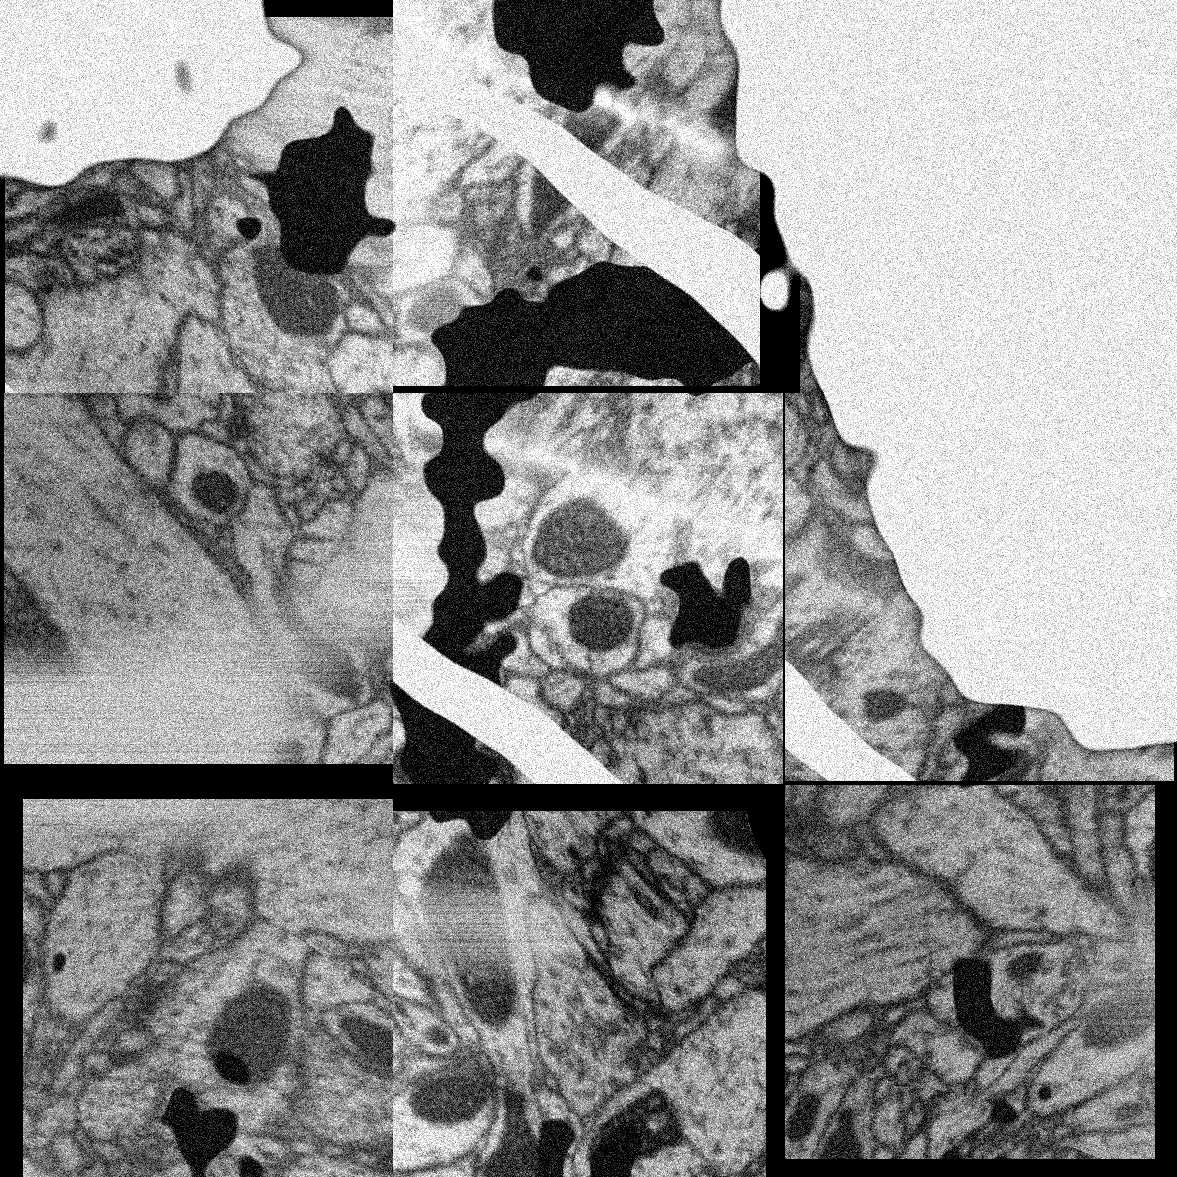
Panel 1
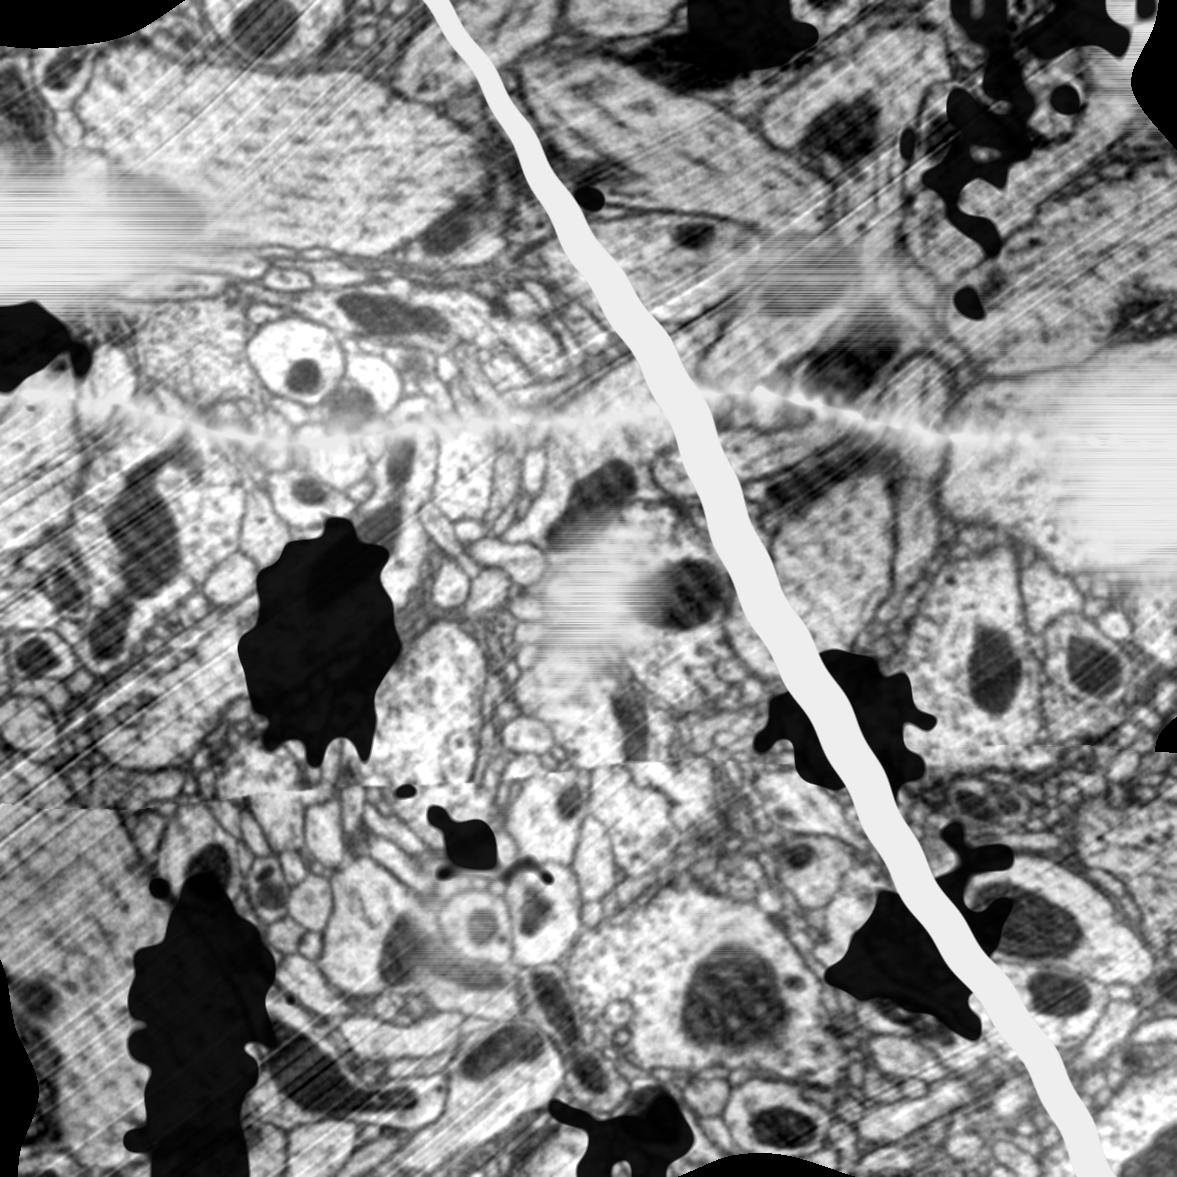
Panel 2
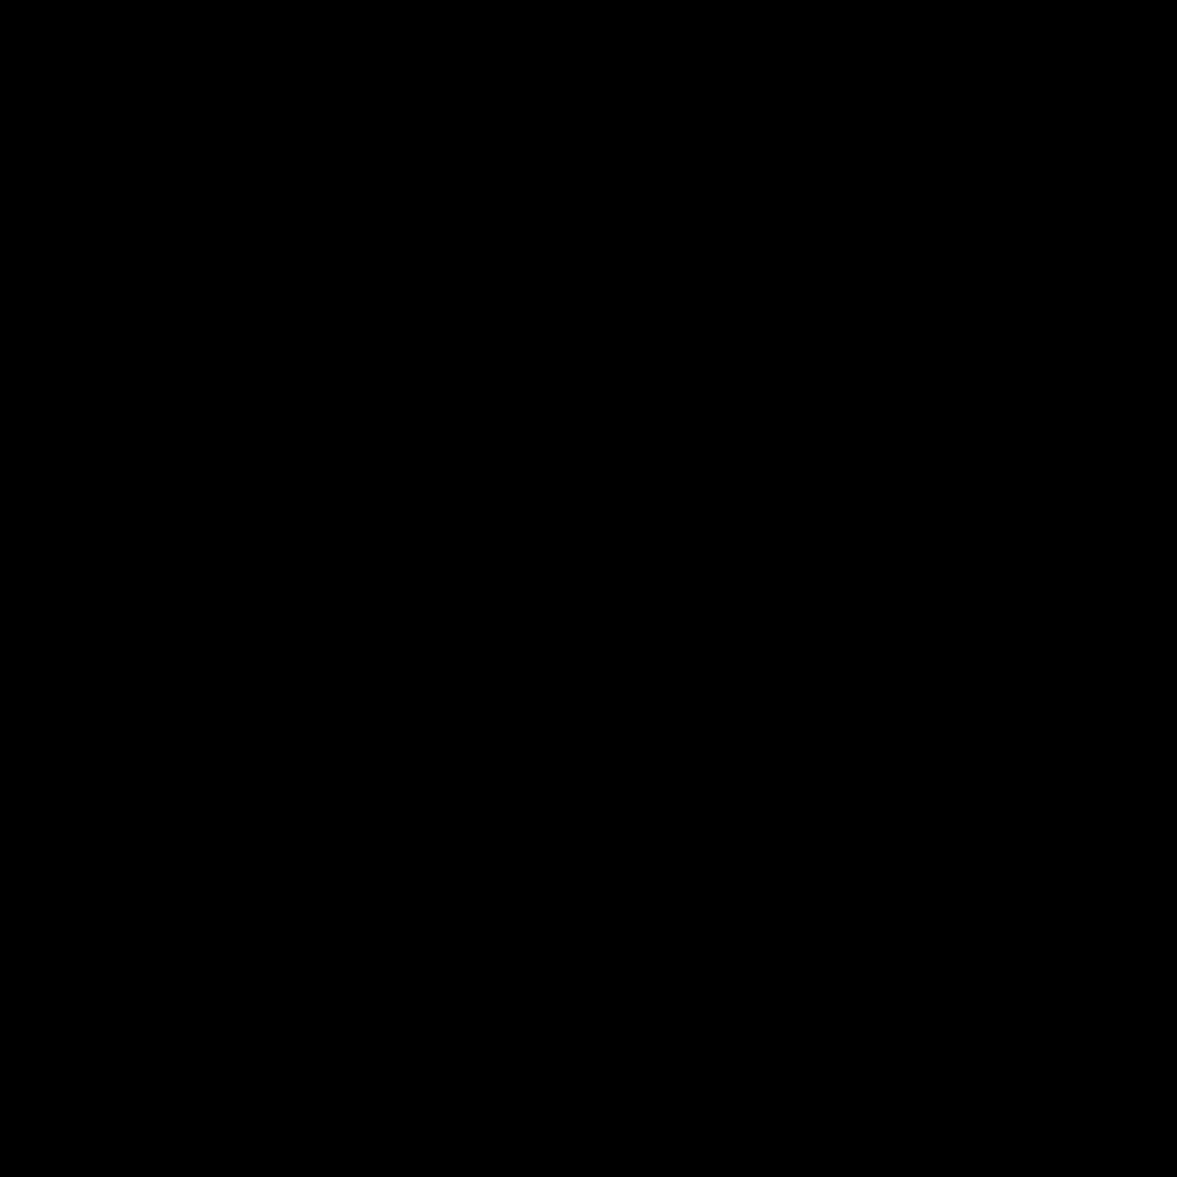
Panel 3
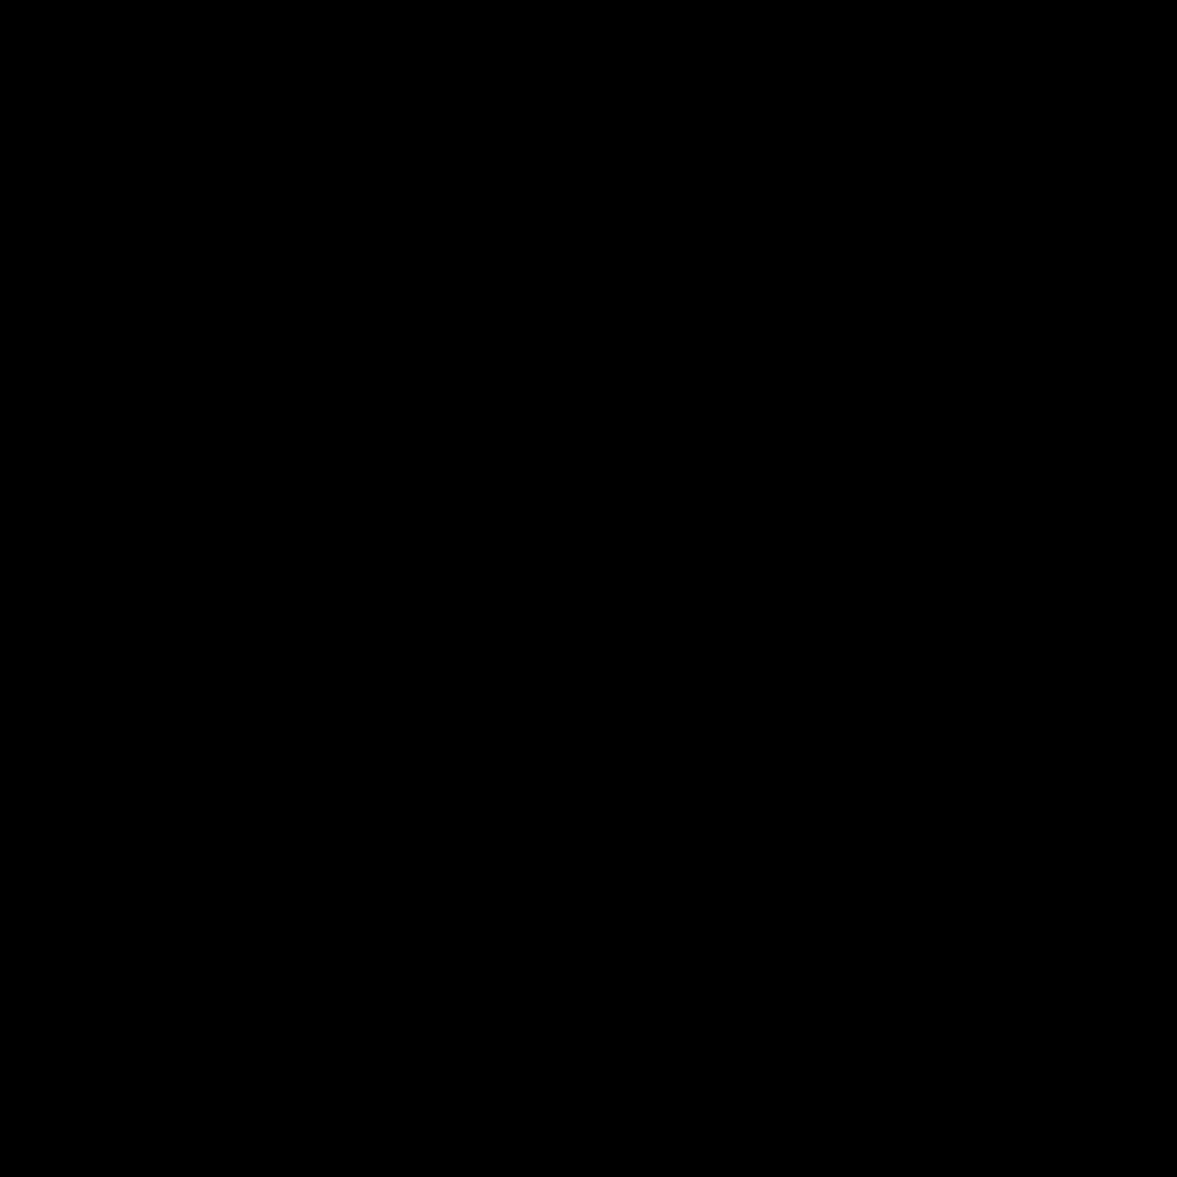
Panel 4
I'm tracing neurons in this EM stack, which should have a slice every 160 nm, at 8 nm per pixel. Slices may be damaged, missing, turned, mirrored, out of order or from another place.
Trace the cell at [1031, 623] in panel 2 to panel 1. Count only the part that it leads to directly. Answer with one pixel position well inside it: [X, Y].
[336, 979]

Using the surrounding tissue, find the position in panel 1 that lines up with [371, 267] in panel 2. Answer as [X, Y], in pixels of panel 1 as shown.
[817, 1068]

